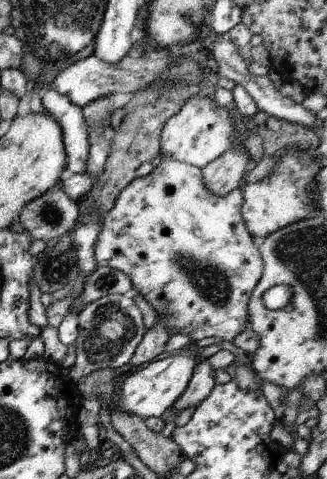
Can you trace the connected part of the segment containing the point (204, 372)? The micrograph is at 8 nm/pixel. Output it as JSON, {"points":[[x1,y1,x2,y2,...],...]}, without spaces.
{"points":[[201,359,193,372,191,378,184,388,183,392,176,398,175,402,165,410,164,417,173,419,181,410,185,408,199,409,201,402,209,396,209,392,215,384,213,384,213,377,215,371,206,359]]}

